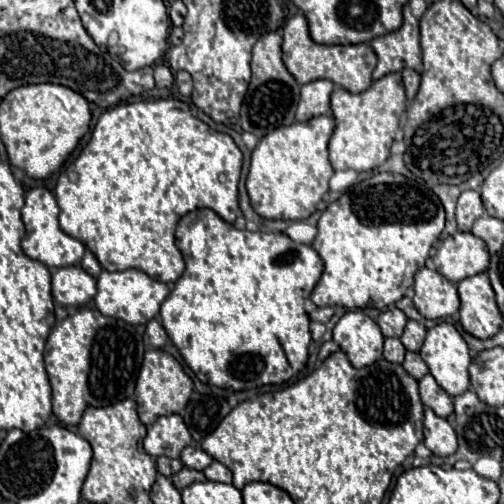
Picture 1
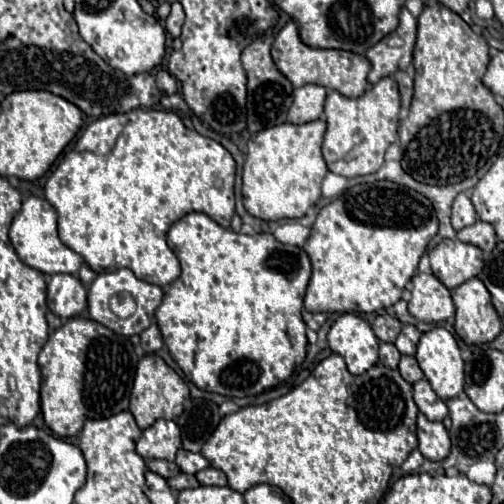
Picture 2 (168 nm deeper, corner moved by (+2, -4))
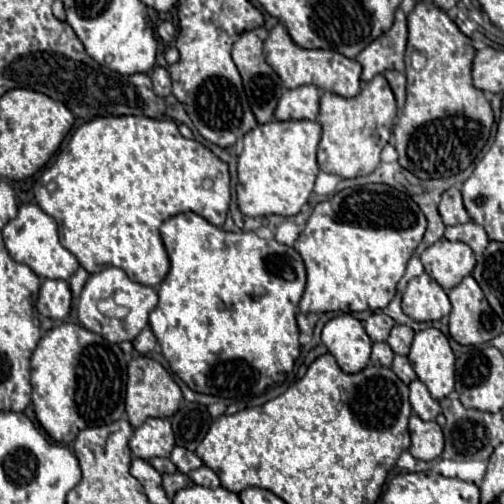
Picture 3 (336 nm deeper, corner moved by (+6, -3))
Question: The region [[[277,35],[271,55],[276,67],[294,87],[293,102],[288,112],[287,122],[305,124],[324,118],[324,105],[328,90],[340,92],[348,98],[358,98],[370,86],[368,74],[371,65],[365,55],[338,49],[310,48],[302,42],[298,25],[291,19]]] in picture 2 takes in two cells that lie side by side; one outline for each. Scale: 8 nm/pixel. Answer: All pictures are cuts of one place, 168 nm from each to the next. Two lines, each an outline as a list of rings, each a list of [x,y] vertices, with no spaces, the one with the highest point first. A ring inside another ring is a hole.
[[[291,19],[277,35],[274,35],[274,45],[271,55],[276,67],[284,74],[294,89],[305,84],[318,84],[324,89],[340,92],[348,98],[358,98],[365,94],[370,86],[368,74],[371,65],[365,55],[338,49],[310,48],[302,42],[298,25]]]
[[[305,84],[294,90],[293,102],[288,112],[287,122],[305,124],[324,118],[327,89],[318,84]]]

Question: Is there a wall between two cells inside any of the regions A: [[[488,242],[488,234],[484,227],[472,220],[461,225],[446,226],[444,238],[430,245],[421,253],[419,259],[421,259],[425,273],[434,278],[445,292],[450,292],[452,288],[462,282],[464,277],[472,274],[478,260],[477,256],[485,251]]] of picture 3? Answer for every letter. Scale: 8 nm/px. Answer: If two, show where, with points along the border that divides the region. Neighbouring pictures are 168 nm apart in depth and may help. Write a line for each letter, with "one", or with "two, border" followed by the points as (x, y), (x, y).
A: two, border (444, 238), (464, 242), (476, 256)

